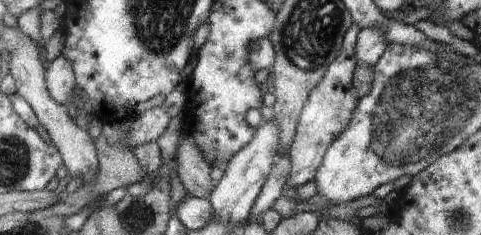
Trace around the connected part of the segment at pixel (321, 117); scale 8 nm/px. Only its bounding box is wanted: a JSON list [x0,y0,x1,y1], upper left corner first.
[287,24,360,189]

